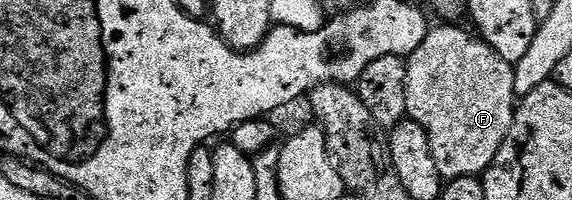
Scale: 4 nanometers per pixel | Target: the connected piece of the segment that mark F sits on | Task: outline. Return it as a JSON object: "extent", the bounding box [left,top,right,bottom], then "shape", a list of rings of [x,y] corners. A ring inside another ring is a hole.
{"extent":[406,23,518,178],"shape":[[[452,23],[441,24],[441,29],[429,28],[422,47],[406,59],[406,107],[408,117],[417,121],[430,139],[434,163],[438,163],[441,178],[476,177],[489,169],[498,155],[506,135],[516,118],[518,94],[514,85],[516,74],[513,62],[502,59],[479,36],[467,33]]]}

